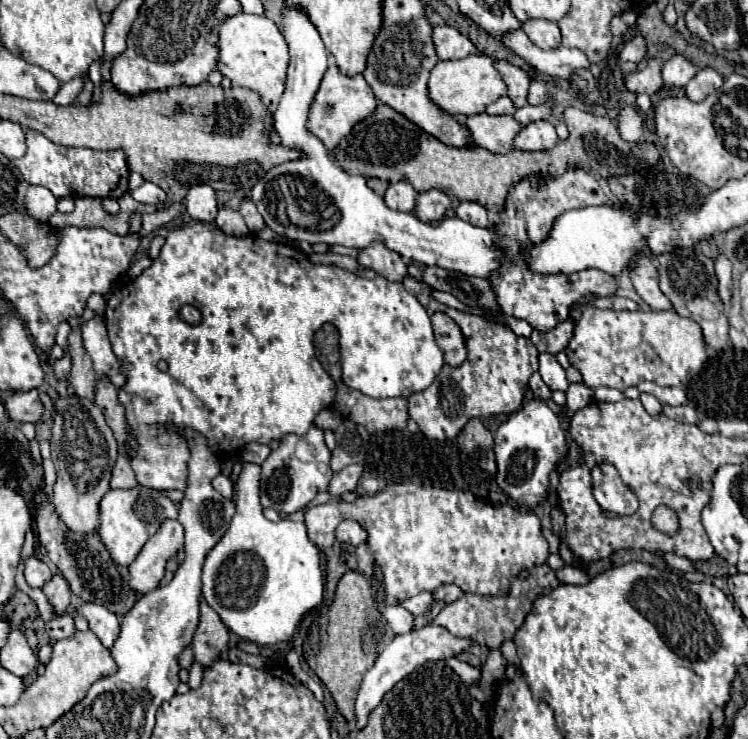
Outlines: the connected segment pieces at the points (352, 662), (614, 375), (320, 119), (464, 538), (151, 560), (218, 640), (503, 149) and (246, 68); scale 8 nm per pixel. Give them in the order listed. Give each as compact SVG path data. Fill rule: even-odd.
M347 571L335 589L335 601L329 611L316 620L309 629L309 639L303 645L303 657L317 677L331 691L341 715L353 723L355 695L367 669L379 655L379 645L385 641L382 614L373 599L373 585L359 571Z
M585 307L575 323L573 337L565 349L573 367L583 375L587 387L615 387L625 391L641 379L667 387L679 387L697 375L707 361L701 327L675 311L613 311Z
M331 65L321 81L321 87L315 95L315 101L311 105L311 113L309 113L309 131L317 133L319 139L323 141L323 145L331 151L337 147L337 143L349 135L351 127L359 121L363 121L367 115L371 115L371 111L375 111L377 101L375 95L371 91L371 87L365 83L365 79L361 75L355 77L347 77L341 75L339 69L335 65Z
M397 483L387 485L383 491L375 495L359 497L353 503L333 501L325 505L309 507L305 513L305 527L309 541L319 549L331 547L335 541L335 527L341 519L355 519L365 525L369 533L371 555L375 563L383 569L385 577L385 593L387 603L397 605L399 599L417 595L421 591L433 591L443 583L453 583L461 591L503 597L509 595L511 581L517 577L521 569L531 569L535 563L543 565L549 557L549 545L541 533L539 517L527 509L513 509L511 505L493 507L491 503L483 503L469 491L447 491L437 487L423 487L413 483Z
M167 519L163 527L143 545L137 559L129 565L127 585L137 595L145 595L159 587L163 579L167 559L183 547L183 525L175 519Z
M201 599L201 621L193 635L191 649L193 649L195 661L205 669L209 669L229 649L227 627L223 627L219 615L215 615L215 611L211 611L211 607L203 603L203 599Z
M487 113L465 117L463 127L467 129L471 141L493 153L507 153L513 149L513 139L519 133L519 123L511 115L493 117Z
M241 11L233 17L227 17L221 23L217 71L223 77L227 77L233 87L249 87L257 91L271 113L275 111L275 103L279 103L285 91L287 65L289 65L287 43L279 29L275 27L275 23L269 21L267 17Z

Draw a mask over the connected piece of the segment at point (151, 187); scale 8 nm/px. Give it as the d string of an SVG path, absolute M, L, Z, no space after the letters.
M145 181L139 189L129 191L129 195L139 203L151 203L151 205L163 203L163 199L165 199L165 191L161 187L157 187L155 183L149 183L149 181Z

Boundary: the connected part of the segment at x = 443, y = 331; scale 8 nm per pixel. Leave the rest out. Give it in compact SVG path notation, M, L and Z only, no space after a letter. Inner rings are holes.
M433 313L431 323L433 323L433 331L435 331L435 341L445 355L445 361L449 365L463 363L467 351L465 351L465 343L463 343L463 333L455 325L455 321L451 317L447 317L445 313Z

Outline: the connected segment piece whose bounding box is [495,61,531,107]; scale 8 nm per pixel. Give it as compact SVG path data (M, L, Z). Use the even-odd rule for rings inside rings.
M495 61L495 69L499 71L499 75L503 77L505 85L507 85L507 97L513 101L515 107L525 107L527 105L527 89L529 89L529 75L507 63L507 61Z

